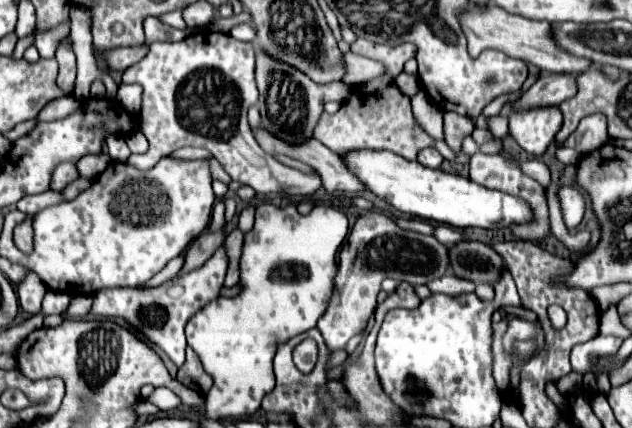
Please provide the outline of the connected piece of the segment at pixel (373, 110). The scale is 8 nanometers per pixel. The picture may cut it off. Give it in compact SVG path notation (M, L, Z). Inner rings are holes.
M356 39L350 45L350 51L354 53L362 53L364 57L376 59L384 65L384 75L378 79L370 79L366 83L360 83L356 87L352 87L348 99L342 103L342 107L334 113L322 113L318 119L318 125L314 127L314 137L324 143L328 149L332 149L334 153L348 153L352 149L388 149L394 151L398 155L402 155L408 161L414 161L418 151L424 147L434 147L444 159L456 163L466 165L469 163L470 157L466 154L455 154L443 141L434 141L424 129L420 129L416 125L416 121L412 121L412 109L410 109L410 97L404 95L396 81L396 75L400 75L404 63L414 57L414 45L412 43L402 43L398 47L388 47L388 45L378 45L366 39Z

